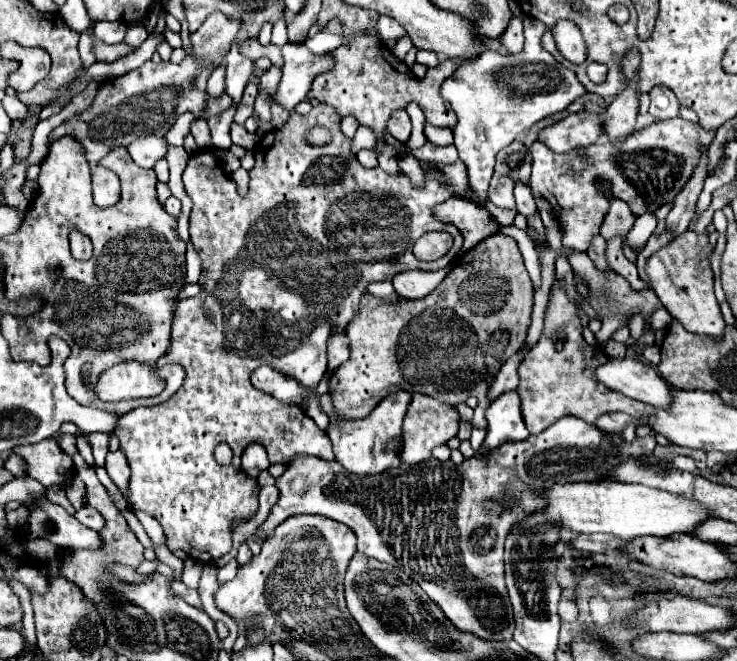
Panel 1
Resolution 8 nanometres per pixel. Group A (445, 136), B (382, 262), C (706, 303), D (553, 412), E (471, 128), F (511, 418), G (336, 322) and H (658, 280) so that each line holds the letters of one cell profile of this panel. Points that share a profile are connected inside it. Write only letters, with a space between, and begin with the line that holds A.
A
B G
C H
D
E
F

